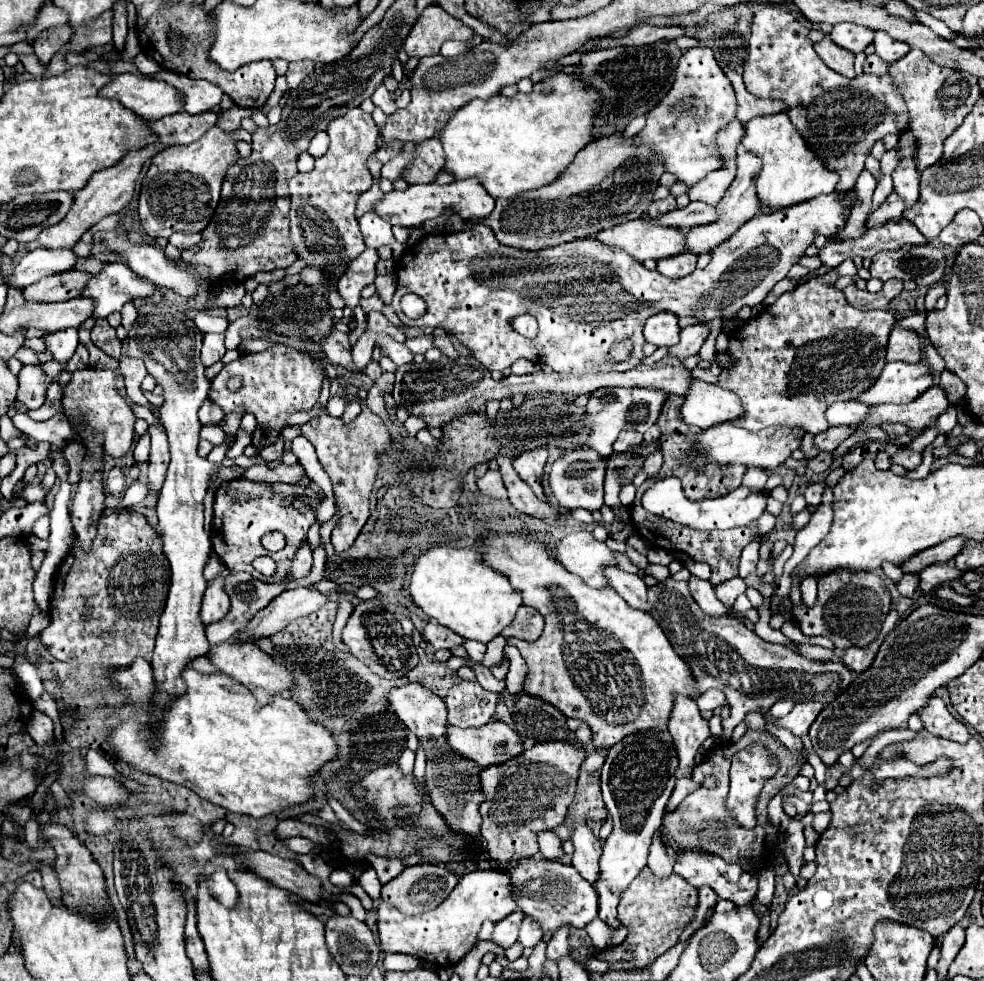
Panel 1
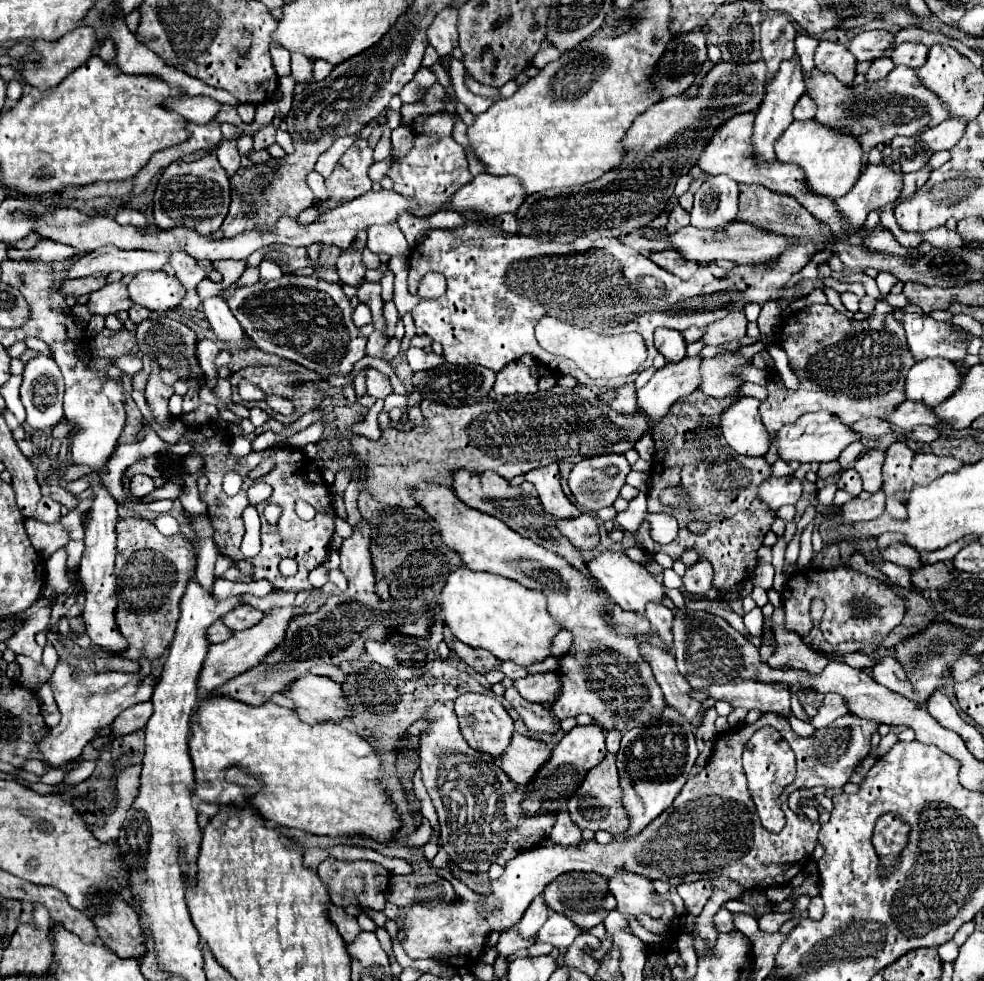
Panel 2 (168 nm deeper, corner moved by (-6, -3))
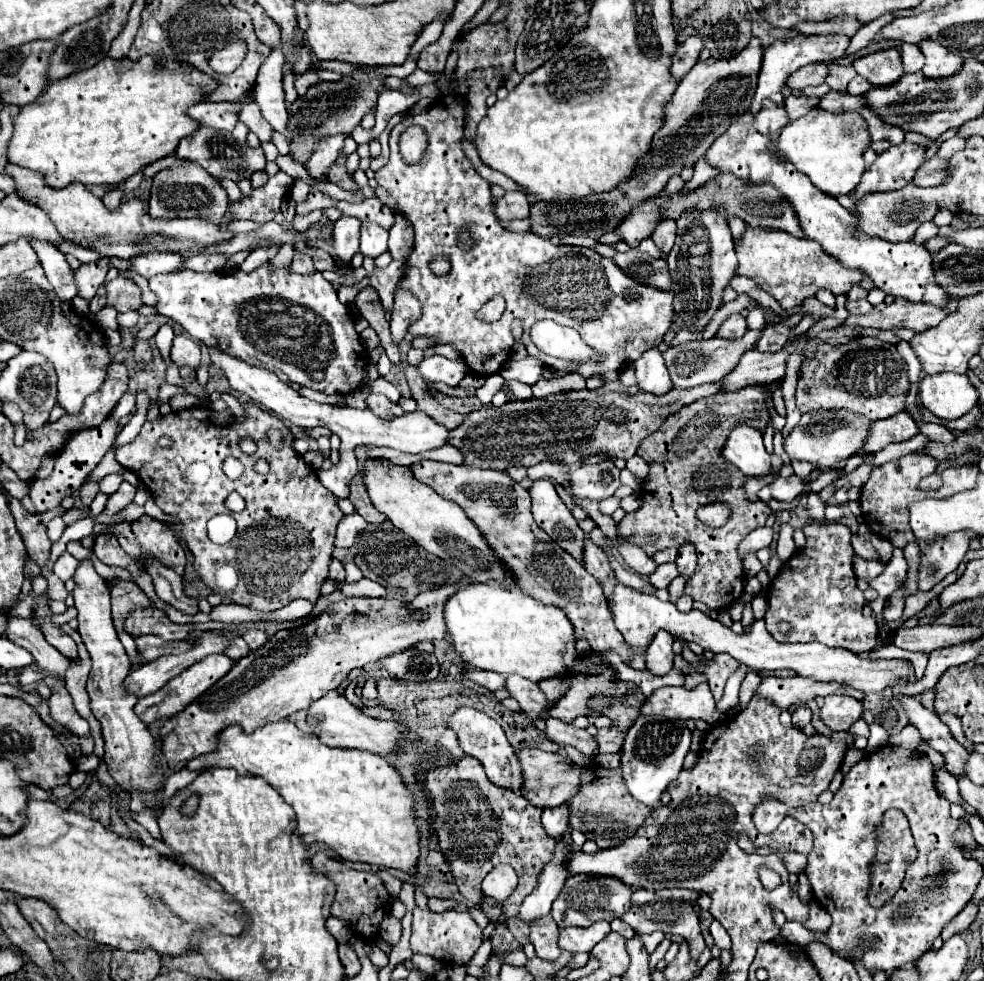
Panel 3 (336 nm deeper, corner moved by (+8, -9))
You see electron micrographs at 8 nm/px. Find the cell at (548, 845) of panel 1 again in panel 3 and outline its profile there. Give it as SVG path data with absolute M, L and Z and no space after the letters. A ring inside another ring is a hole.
M562 803L560 807L554 807L554 809L544 809L542 825L544 825L546 833L550 833L550 837L554 837L554 839L560 839L568 829L568 815L570 815L568 803Z

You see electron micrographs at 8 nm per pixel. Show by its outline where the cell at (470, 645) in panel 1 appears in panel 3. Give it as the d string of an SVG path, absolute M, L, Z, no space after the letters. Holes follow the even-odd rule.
M510 675L506 681L506 689L520 703L522 711L530 719L542 719L544 717L548 701L546 701L544 693L538 689L538 685L534 685L532 681L526 681L524 677Z

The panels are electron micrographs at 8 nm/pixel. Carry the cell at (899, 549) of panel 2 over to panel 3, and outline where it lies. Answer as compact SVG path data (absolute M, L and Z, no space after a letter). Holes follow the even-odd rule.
M856 533L852 535L852 547L854 547L856 555L860 555L860 557L864 557L864 559L878 559L878 553L876 553L876 549L872 547L872 543L870 543L868 539L856 535Z

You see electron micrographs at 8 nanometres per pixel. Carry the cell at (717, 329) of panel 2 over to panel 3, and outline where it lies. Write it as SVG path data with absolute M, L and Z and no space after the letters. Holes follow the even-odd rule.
M736 313L736 315L732 315L730 319L726 319L726 321L724 321L724 325L720 327L718 335L720 335L720 337L724 337L724 339L730 339L730 341L732 341L732 339L742 337L746 331L748 331L746 319L744 319L740 313Z

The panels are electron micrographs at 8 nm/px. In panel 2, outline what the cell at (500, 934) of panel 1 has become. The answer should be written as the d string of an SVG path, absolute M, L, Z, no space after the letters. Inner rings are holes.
M538 895L538 897L530 903L530 907L526 909L524 917L520 919L520 923L518 923L518 933L520 933L524 939L536 935L536 931L542 927L544 919L548 917L548 913L550 913L550 911L544 907L542 895Z

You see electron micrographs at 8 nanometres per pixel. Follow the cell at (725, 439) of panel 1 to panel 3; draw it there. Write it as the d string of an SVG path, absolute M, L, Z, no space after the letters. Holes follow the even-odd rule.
M816 411L802 415L800 425L790 433L790 437L784 443L784 451L792 459L802 459L812 463L818 469L834 469L838 463L846 461L848 457L856 455L862 445L868 441L872 421L868 417L862 417L858 413L850 411Z

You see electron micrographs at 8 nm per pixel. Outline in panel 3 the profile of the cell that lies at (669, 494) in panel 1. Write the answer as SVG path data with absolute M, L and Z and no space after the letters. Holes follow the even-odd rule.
M792 475L792 477L788 477L788 479L778 477L778 479L770 485L772 497L774 497L776 501L786 501L786 503L790 503L790 501L794 501L794 499L802 493L806 481L810 481L810 479L802 479L802 477L798 477L798 475Z

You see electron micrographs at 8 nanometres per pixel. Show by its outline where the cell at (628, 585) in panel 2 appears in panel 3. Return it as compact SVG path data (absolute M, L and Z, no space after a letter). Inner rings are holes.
M622 583L614 589L614 599L608 603L614 623L624 635L626 643L630 645L632 653L646 653L646 647L652 643L654 635L664 629L678 639L698 643L704 649L710 649L714 653L728 653L736 661L746 663L750 669L764 669L764 671L774 671L774 669L794 669L802 677L814 677L818 681L838 681L852 685L864 693L878 693L888 687L894 687L898 679L908 681L910 673L914 673L914 667L910 661L902 659L892 659L892 661L870 661L870 659L860 659L858 655L844 651L844 649L830 649L818 643L778 643L770 637L766 630L764 619L754 621L754 627L750 633L736 635L728 627L724 627L720 621L714 621L706 617L702 611L690 611L690 613L680 613L676 605L670 601L660 601L654 595L638 593Z

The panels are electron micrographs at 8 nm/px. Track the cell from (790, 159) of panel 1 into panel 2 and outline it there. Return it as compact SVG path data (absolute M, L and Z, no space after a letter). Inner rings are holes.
M814 119L792 121L790 127L776 139L774 151L780 163L800 165L806 175L808 189L820 197L836 199L846 195L862 173L860 143L856 143L856 139L848 139L846 135L836 135L836 131L828 131L828 127L820 127Z

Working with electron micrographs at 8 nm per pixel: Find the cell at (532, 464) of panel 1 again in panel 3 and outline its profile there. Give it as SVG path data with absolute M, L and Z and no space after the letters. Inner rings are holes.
M550 479L534 481L530 497L536 523L550 535L552 541L556 541L566 553L582 563L586 533L578 527L570 509L558 497L554 483Z

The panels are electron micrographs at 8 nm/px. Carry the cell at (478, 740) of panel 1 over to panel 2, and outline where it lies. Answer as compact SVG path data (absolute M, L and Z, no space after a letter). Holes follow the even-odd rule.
M514 733L506 751L498 755L494 761L516 785L520 785L532 779L532 775L536 773L536 767L540 767L540 763L548 759L550 751L552 751L552 745Z

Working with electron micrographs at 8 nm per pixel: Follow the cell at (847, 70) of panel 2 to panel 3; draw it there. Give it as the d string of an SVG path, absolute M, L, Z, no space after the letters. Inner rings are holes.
M806 65L806 67L790 73L790 77L786 79L786 85L794 91L800 91L804 87L824 83L826 75L828 75L828 65Z

